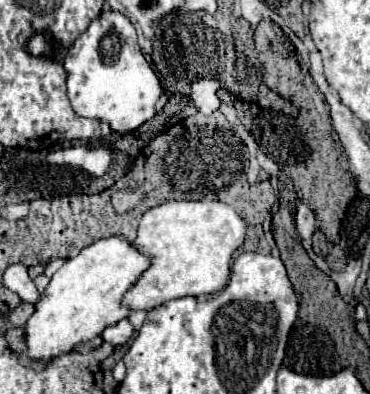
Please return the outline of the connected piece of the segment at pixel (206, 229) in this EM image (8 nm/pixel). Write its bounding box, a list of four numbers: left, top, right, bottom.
[122,202,244,310]

